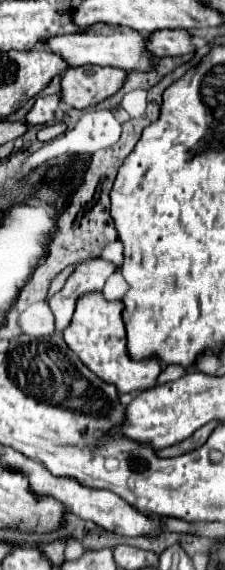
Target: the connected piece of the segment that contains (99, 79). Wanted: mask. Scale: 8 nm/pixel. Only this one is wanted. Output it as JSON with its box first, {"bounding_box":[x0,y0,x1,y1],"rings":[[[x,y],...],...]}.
{"bounding_box":[61,67,125,109],"rings":[[[71,67],[61,75],[61,101],[73,109],[97,105],[113,95],[123,85],[123,79],[125,71],[117,67]]]}

